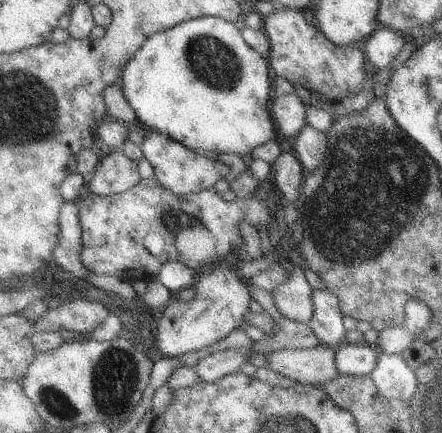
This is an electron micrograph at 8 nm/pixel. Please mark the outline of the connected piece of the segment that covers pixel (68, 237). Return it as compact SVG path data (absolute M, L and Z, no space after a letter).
M78 201L64 202L59 214L59 224L60 242L52 252L52 259L62 270L76 278L86 280L87 275L94 272L88 270L80 260L83 243Z

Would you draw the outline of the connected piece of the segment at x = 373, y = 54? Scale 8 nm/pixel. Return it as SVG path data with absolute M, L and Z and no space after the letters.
M380 27L367 40L366 58L378 71L390 66L408 42L403 33L387 27Z

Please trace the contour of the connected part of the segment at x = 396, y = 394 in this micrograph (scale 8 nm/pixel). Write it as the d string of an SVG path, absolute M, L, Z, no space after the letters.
M381 350L371 380L380 395L386 399L409 401L417 386L415 372L406 365L403 358Z

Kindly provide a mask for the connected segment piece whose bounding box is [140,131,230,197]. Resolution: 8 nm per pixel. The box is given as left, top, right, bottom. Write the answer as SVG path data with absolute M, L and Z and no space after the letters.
M157 131L144 132L144 144L140 150L144 152L144 158L150 162L154 169L154 176L166 192L172 192L177 196L188 196L213 189L214 185L222 178L228 176L228 166L222 162L205 158L200 153L193 152L182 144L170 139L170 136L158 133Z

